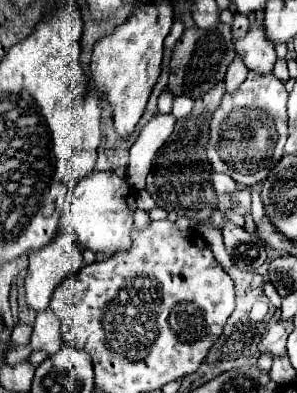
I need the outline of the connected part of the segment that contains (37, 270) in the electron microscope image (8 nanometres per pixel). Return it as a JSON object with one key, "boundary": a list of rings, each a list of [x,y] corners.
{"boundary":[[[71,233],[57,235],[51,243],[41,247],[39,251],[33,251],[29,255],[29,269],[25,277],[25,293],[27,293],[27,307],[33,311],[45,311],[49,307],[53,291],[73,273],[77,273],[83,267],[83,257],[79,245],[75,245],[75,239]]]}

